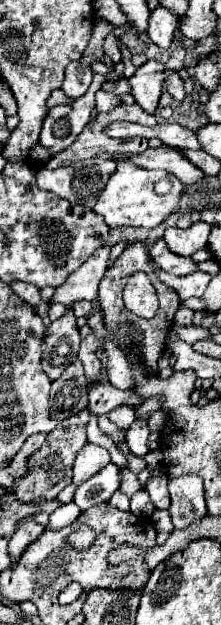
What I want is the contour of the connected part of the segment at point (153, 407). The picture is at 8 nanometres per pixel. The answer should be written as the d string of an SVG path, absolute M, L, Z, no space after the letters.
M161 398L146 399L137 409L135 409L135 416L141 420L148 420L150 416L156 412L161 405Z

